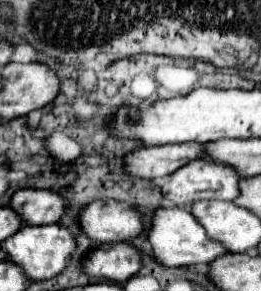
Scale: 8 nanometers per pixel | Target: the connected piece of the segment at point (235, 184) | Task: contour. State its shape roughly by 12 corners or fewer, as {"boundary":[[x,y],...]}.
{"boundary":[[195,159],[163,185],[175,205],[233,201],[243,177],[229,163]]}

